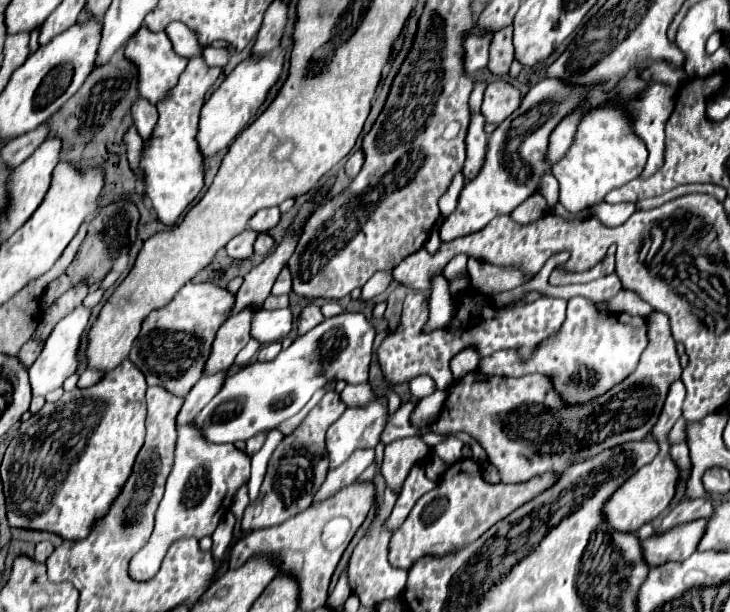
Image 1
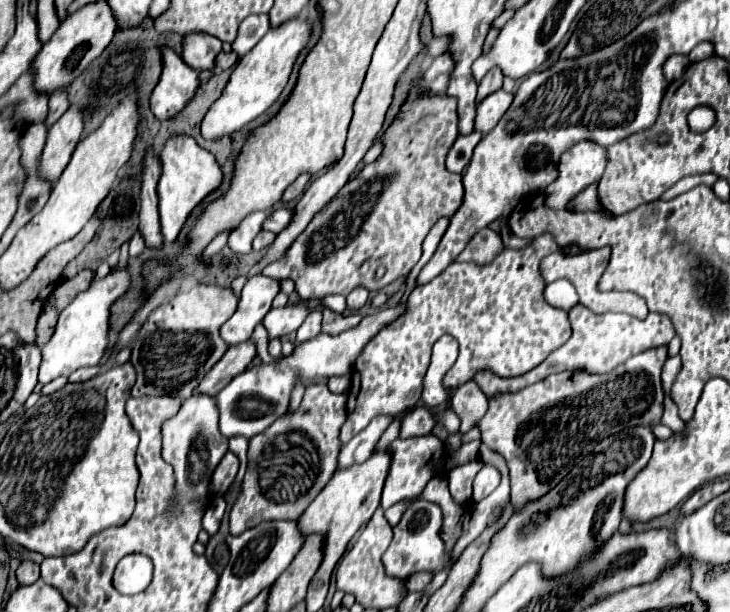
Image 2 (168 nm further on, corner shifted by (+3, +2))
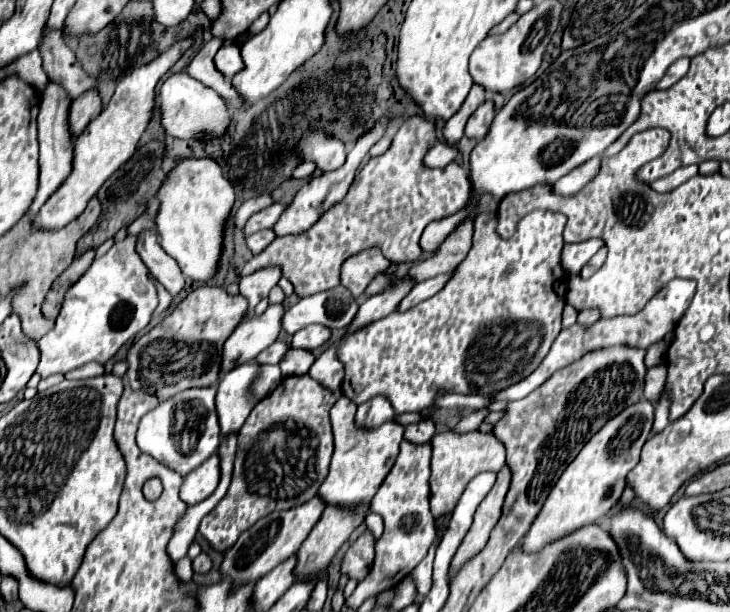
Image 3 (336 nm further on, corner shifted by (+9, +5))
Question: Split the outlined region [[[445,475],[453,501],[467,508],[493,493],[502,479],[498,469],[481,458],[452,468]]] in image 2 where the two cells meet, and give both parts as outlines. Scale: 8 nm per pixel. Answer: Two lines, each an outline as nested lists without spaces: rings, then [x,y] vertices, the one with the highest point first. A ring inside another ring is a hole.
[[[476,458],[474,461],[466,463],[466,465],[460,465],[445,472],[447,481],[449,481],[449,492],[457,506],[471,507],[474,477],[483,468],[483,465],[484,461],[481,458]]]
[[[484,461],[483,468],[475,474],[472,486],[473,503],[479,503],[488,497],[501,482],[502,475],[498,469]]]

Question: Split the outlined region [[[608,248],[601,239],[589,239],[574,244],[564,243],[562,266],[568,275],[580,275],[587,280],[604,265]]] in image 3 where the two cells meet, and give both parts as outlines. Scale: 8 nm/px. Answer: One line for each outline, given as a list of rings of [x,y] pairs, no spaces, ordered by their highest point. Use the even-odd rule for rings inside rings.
[[[589,239],[574,244],[564,243],[562,266],[568,275],[580,275],[585,263],[602,247],[606,247],[606,245],[601,239]]]
[[[602,247],[587,261],[587,263],[585,263],[585,266],[583,266],[583,269],[581,270],[580,278],[583,278],[583,280],[591,278],[591,276],[593,276],[593,274],[595,274],[595,272],[601,269],[601,266],[604,265],[607,255],[608,248]]]

